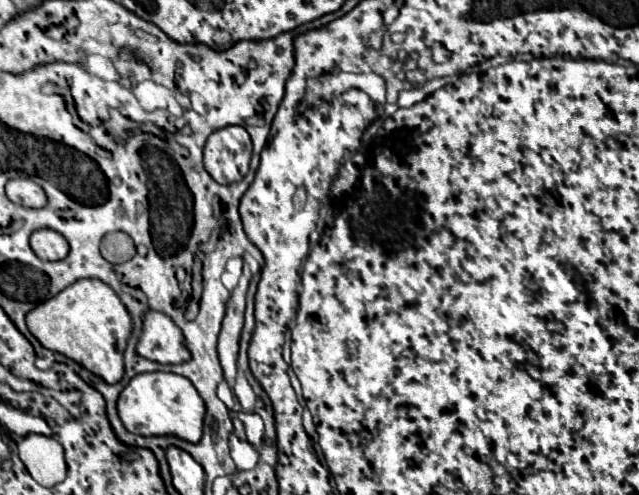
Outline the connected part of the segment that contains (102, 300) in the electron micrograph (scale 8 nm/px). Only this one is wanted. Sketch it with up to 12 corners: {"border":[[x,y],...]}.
{"border":[[81,278],[27,312],[29,332],[109,384],[131,314]]}

